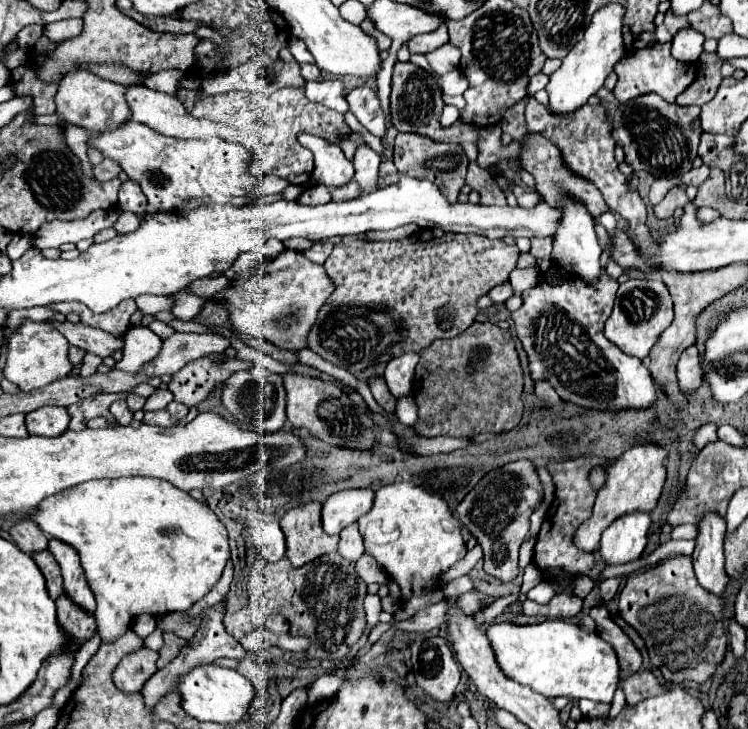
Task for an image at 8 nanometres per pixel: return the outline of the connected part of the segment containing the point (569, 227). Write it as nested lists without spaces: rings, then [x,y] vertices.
[[[561,193],[559,211],[561,211],[561,223],[557,223],[557,235],[553,237],[553,257],[571,275],[595,279],[601,271],[601,267],[599,267],[601,245],[599,245],[595,231],[593,231],[593,225],[595,225],[593,217],[589,215],[589,211],[585,211],[585,207],[581,207],[581,201],[577,201],[565,193]]]

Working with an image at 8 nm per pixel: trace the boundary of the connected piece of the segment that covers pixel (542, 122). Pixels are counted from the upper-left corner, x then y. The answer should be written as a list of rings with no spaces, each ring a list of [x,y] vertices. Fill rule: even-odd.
[[[529,97],[527,107],[525,107],[525,117],[527,117],[529,131],[539,131],[547,139],[551,139],[557,147],[561,147],[565,163],[577,175],[595,183],[595,187],[601,191],[607,207],[629,221],[633,243],[637,243],[637,247],[641,247],[641,251],[653,251],[653,247],[657,247],[657,243],[645,225],[645,217],[647,217],[645,203],[637,191],[627,189],[627,177],[621,175],[617,169],[617,161],[613,155],[615,143],[611,137],[611,127],[605,117],[605,109],[601,105],[595,105],[595,107],[585,105],[585,107],[581,107],[581,111],[573,111],[573,115],[549,115],[545,105],[541,105],[535,97]]]

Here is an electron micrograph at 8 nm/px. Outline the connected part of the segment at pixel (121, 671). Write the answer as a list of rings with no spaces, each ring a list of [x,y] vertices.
[[[139,649],[121,659],[117,669],[113,671],[113,683],[123,693],[139,693],[147,679],[157,671],[157,653],[149,649]]]

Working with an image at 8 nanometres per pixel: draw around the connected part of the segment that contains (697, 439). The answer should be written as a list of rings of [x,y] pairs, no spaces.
[[[713,423],[699,427],[699,429],[695,431],[695,435],[693,435],[693,443],[695,443],[695,447],[697,447],[697,449],[703,449],[707,443],[715,441],[715,439],[717,439],[715,429],[717,429],[717,425],[713,425]]]

